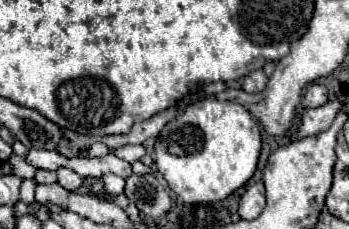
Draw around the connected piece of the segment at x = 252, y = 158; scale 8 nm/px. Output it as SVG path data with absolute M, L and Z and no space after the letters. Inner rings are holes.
M208 97L188 105L172 123L166 123L154 145L154 163L184 203L216 203L254 175L260 145L260 125L246 107Z

